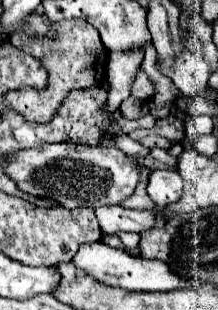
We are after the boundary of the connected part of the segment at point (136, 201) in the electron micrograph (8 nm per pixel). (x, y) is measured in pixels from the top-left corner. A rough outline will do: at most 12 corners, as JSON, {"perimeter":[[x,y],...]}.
{"perimeter":[[148,173],[142,175],[136,191],[126,201],[124,207],[150,211],[156,205],[146,193]]}

